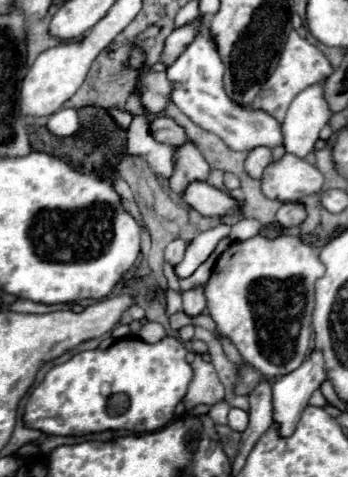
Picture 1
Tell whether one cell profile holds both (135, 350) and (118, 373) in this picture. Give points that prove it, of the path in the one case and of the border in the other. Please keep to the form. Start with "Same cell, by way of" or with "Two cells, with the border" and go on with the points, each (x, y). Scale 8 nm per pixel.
Same cell, by way of (122, 372)

